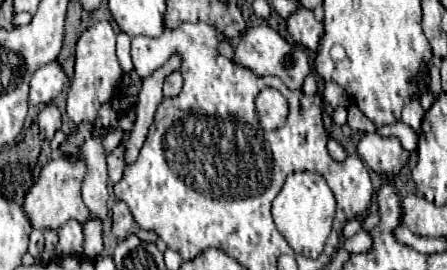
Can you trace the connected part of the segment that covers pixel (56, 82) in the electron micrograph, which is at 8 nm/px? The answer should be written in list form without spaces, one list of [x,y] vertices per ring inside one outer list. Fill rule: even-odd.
[[[58,61],[38,67],[30,79],[30,103],[32,105],[50,103],[62,93],[66,83],[68,83],[68,77]]]

